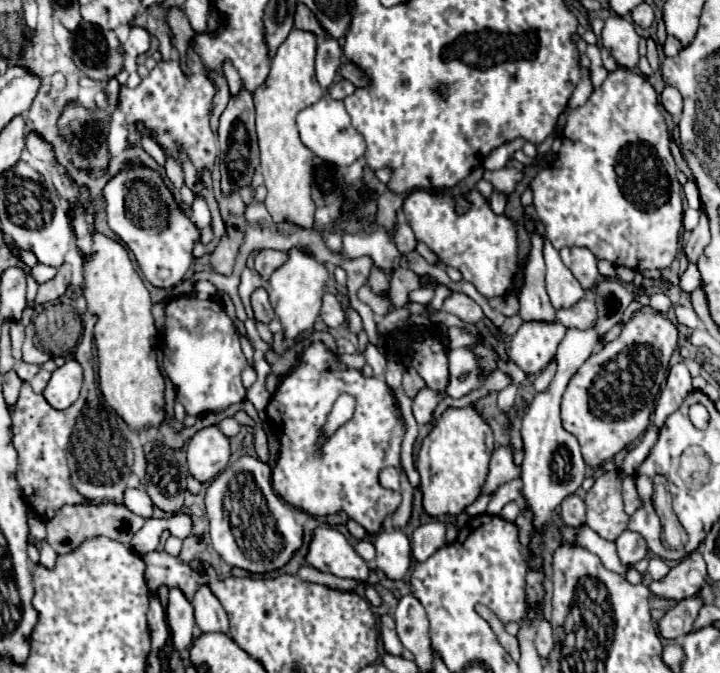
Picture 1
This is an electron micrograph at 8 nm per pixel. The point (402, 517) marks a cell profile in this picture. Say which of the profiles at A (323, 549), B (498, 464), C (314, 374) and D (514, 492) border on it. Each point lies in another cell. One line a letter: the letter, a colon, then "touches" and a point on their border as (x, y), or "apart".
A: apart
B: apart
C: touches (399, 503)
D: apart

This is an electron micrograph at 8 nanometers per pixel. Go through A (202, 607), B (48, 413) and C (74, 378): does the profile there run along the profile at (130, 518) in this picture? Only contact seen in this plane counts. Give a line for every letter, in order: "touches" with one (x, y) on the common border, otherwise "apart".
A: apart
B: touches (83, 502)
C: apart

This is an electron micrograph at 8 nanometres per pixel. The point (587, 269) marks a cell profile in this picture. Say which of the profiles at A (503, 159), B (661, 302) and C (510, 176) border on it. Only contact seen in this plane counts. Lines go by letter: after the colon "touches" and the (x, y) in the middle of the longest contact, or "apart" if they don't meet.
A: apart
B: apart
C: apart

